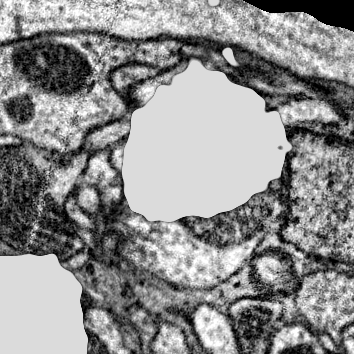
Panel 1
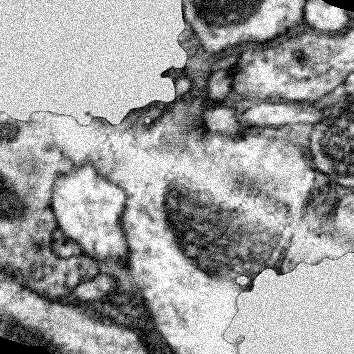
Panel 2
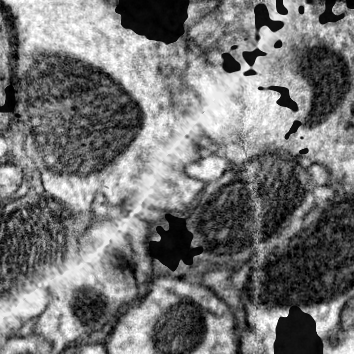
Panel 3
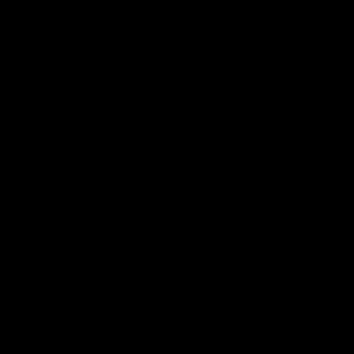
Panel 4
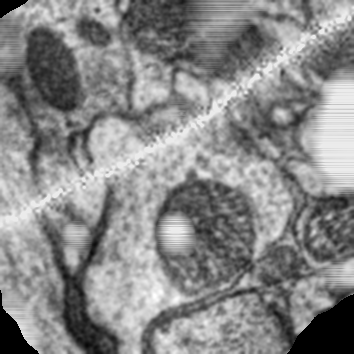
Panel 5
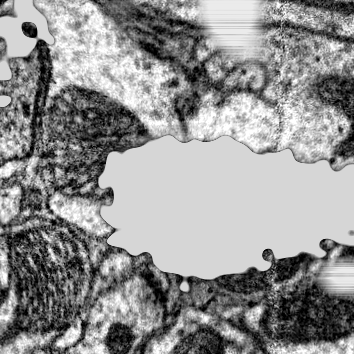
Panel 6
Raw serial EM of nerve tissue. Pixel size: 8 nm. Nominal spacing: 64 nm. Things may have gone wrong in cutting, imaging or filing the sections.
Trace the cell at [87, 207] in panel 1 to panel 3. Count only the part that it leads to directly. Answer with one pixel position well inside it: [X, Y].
[210, 168]

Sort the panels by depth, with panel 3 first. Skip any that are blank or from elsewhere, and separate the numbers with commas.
3, 6, 2, 5, 1

